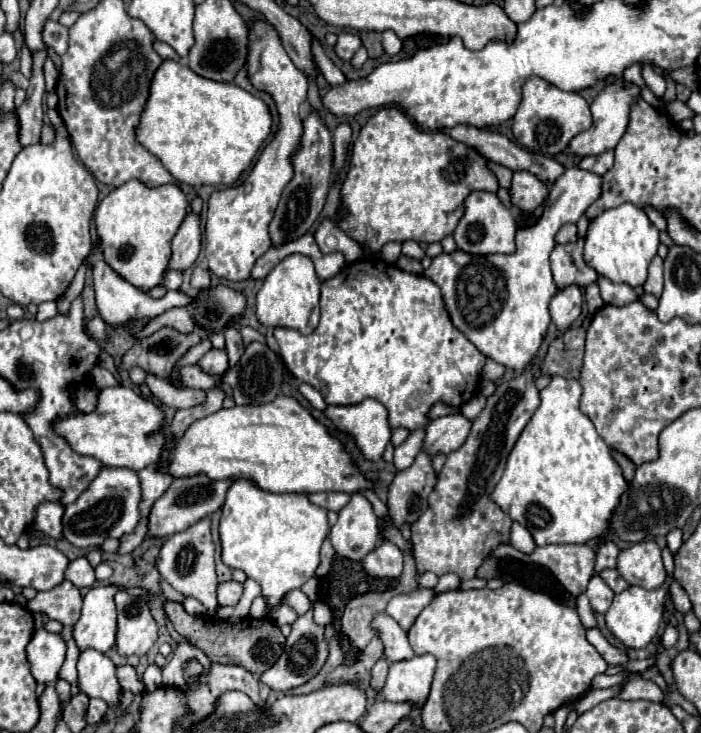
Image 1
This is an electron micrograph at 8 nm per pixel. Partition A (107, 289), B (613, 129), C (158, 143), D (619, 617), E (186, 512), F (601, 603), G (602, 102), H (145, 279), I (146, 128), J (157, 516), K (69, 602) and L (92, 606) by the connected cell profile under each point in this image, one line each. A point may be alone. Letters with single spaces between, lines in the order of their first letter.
A
B G
C I
D
E J
F
H
K
L

